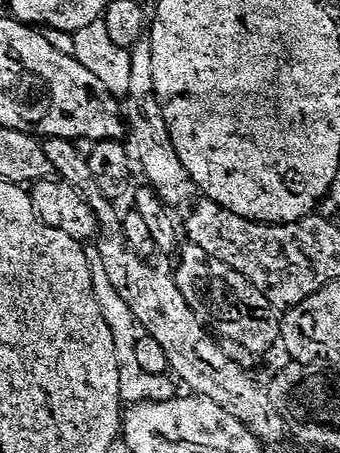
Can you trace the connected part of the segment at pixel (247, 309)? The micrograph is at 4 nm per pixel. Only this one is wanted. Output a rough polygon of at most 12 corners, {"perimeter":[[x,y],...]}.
{"perimeter":[[180,244],[179,289],[222,340],[258,357],[282,316],[247,277]]}

